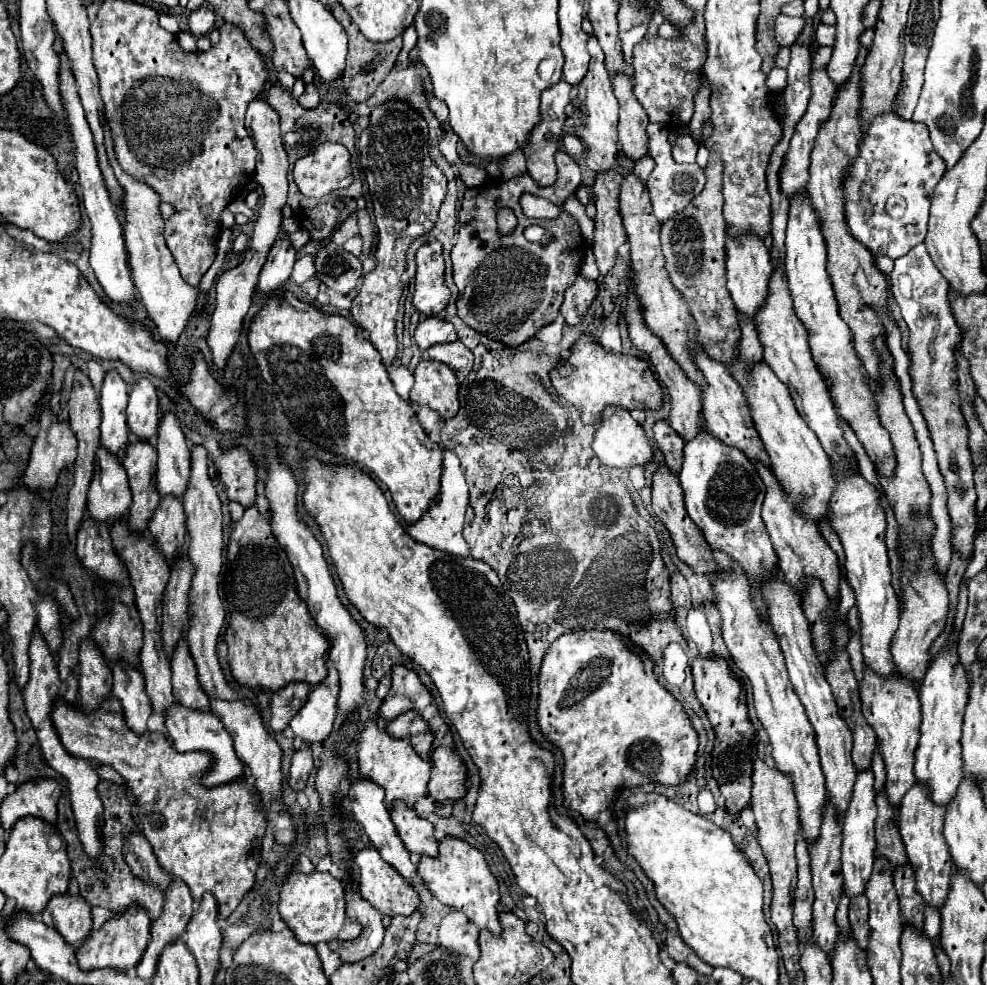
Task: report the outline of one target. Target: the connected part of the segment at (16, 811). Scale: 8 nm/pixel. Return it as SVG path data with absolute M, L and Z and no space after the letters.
M35 778L21 784L1 802L1 828L9 832L23 816L35 816L55 824L59 796L61 786L49 778Z

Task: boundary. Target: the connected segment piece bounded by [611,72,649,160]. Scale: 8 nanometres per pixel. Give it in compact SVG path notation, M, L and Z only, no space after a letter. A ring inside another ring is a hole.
M619 72L611 78L615 98L619 100L619 146L625 156L637 160L647 154L645 126L649 118L633 94L633 82L627 74Z

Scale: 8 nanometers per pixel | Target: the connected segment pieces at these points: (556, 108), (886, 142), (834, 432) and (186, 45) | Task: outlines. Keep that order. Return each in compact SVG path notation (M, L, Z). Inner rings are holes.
M559 80L557 84L549 86L541 94L541 120L539 120L539 124L531 132L531 138L529 138L529 156L527 156L527 170L529 170L531 178L539 186L551 186L553 178L557 176L553 154L559 150L559 140L563 138L561 128L565 124L565 106L569 102L571 102L571 86L565 80Z
M895 112L879 114L861 136L859 154L843 176L845 222L851 236L867 246L873 256L899 258L921 244L927 230L929 204L935 184L947 166L929 142L929 130L921 122L901 120Z
M775 266L771 272L765 302L761 304L761 310L757 310L757 316L755 316L755 328L759 334L761 346L763 346L763 362L767 362L771 366L771 370L775 370L777 378L781 378L781 382L785 382L785 386L789 386L797 412L805 418L805 422L809 422L809 428L815 430L825 452L837 460L843 460L843 458L855 460L855 454L851 452L851 448L847 446L847 442L843 438L843 430L841 430L841 424L833 410L833 402L829 400L823 376L819 374L815 362L811 358L805 326L793 310L793 300L791 300L791 292L787 288L787 278L785 278L783 266Z
M179 32L177 34L177 40L179 40L179 44L181 44L181 48L185 50L185 52L197 52L197 46L195 46L195 36L193 34L189 34L189 32Z

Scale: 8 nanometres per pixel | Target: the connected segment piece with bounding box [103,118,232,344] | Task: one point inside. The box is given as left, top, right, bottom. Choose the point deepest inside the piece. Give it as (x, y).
(169, 300)

